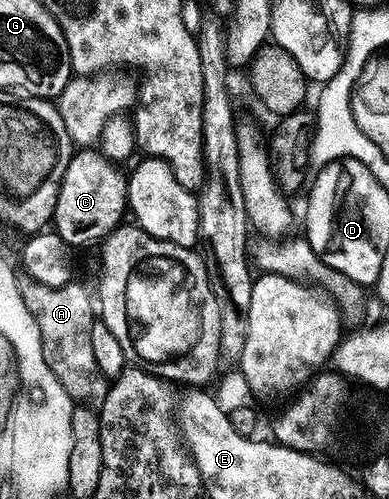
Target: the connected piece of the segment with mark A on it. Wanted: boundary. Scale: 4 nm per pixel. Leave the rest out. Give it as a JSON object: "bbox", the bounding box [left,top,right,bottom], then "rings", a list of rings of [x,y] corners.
{"bbox":[18,276,111,408],"rings":[[[28,276],[18,277],[19,296],[27,304],[27,312],[35,316],[35,324],[39,324],[43,360],[55,372],[55,380],[63,384],[67,396],[74,403],[100,408],[111,385],[110,379],[99,372],[99,364],[93,366],[94,354],[89,354],[91,347],[91,328],[95,321],[93,302],[83,287],[72,280],[63,287],[48,287]]]}

